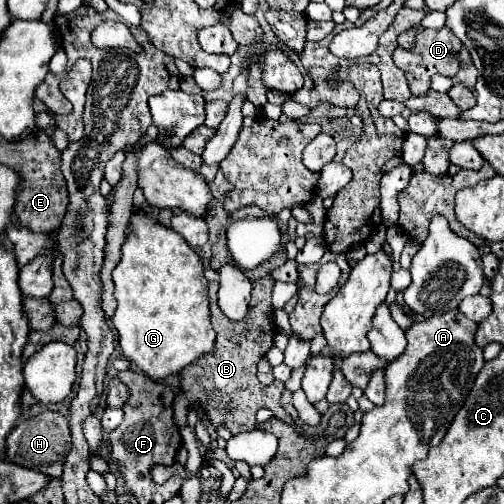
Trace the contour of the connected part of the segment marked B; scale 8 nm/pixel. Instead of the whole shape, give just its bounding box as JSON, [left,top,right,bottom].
[173,277,287,435]

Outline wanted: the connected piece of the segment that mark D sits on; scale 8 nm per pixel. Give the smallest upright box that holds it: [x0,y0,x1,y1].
[393,27,463,95]

